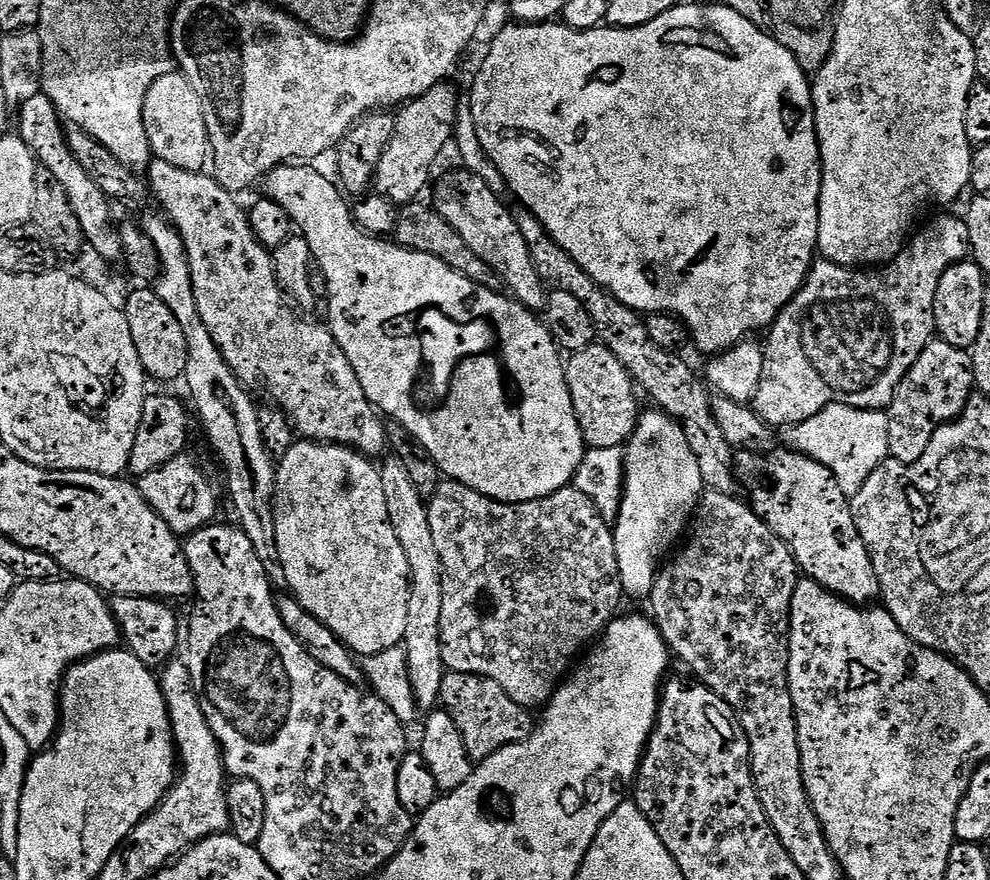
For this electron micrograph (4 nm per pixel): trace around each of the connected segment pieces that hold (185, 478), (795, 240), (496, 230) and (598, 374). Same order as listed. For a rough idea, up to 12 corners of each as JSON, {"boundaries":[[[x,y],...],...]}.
{"boundaries":[[[187,454],[139,477],[177,537],[209,523],[222,492]],[[742,14],[512,22],[509,193],[719,354],[818,252],[810,80]],[[457,170],[434,207],[525,308],[540,279],[515,215]],[[597,342],[564,377],[589,449],[627,445],[638,392]]]}

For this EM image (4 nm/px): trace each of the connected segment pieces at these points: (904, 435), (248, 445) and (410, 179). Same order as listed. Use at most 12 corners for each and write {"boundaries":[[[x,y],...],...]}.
{"boundaries":[[[929,339],[886,409],[888,454],[922,458],[974,392],[965,349]],[[180,324],[200,424],[226,500],[264,564],[276,561],[276,464],[256,412],[201,324]],[[441,82],[395,113],[375,195],[403,206],[454,136],[458,99]]]}

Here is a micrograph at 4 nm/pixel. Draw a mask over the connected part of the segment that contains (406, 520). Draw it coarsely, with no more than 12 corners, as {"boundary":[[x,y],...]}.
{"boundary":[[399,459],[379,465],[408,563],[402,647],[417,709],[437,707],[440,559],[425,497]]}

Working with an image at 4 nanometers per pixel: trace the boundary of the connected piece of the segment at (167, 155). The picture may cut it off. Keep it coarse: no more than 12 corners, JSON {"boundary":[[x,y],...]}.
{"boundary":[[180,71],[146,90],[155,159],[187,172],[210,153],[202,106]]}

